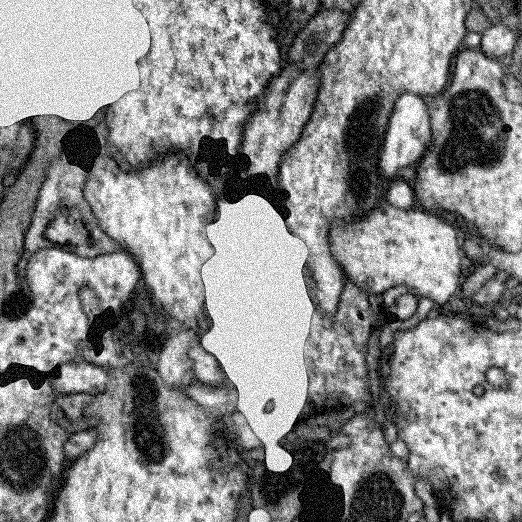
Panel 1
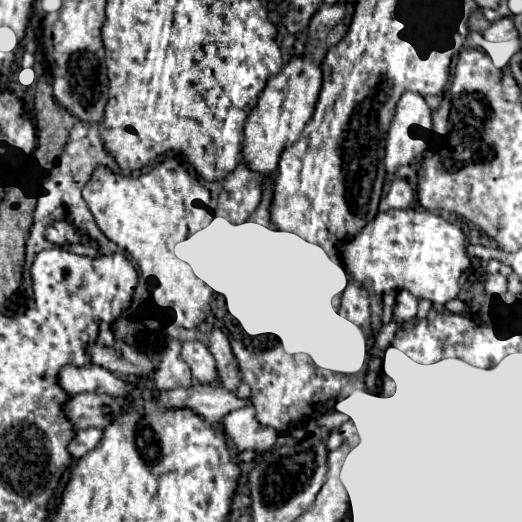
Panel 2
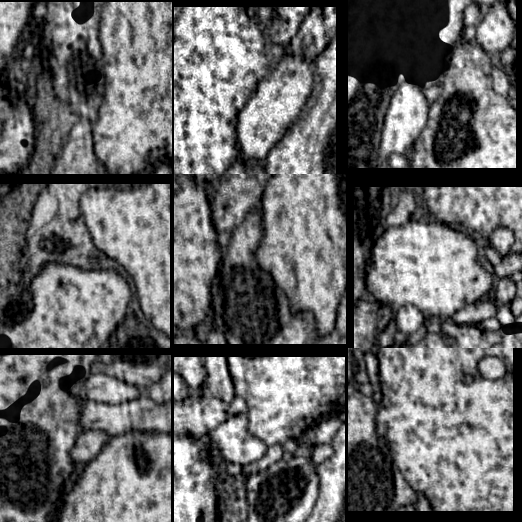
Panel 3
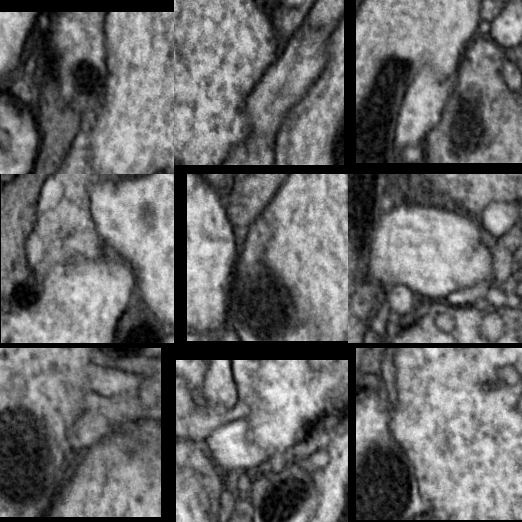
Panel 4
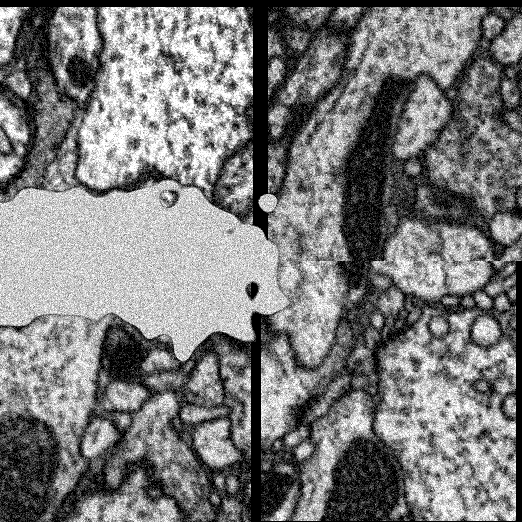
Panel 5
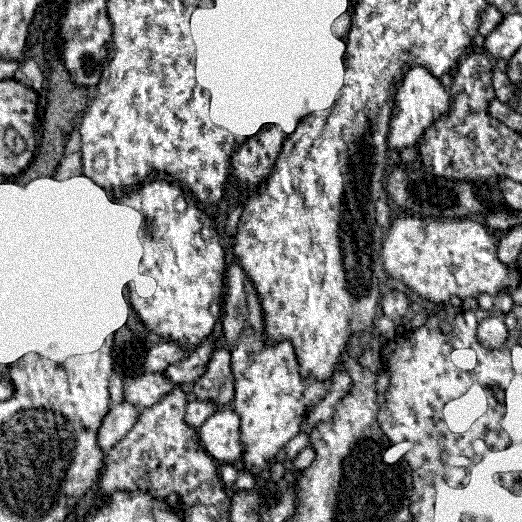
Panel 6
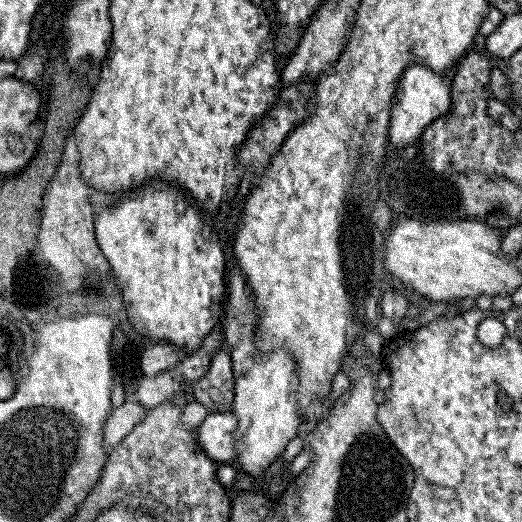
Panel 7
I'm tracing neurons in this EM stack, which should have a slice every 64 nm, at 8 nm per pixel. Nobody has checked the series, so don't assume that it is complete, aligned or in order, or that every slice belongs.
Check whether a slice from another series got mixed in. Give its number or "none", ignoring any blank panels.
none

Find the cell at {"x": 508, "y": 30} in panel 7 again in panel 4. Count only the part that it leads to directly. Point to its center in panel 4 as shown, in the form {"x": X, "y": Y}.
{"x": 508, "y": 28}

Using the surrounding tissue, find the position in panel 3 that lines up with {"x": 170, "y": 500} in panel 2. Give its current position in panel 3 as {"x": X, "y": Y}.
{"x": 166, "y": 506}

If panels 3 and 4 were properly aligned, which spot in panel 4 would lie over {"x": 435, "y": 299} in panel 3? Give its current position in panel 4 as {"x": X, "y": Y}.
{"x": 429, "y": 281}

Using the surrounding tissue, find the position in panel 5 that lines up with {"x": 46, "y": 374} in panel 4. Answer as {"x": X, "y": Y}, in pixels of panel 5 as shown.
{"x": 48, "y": 387}

